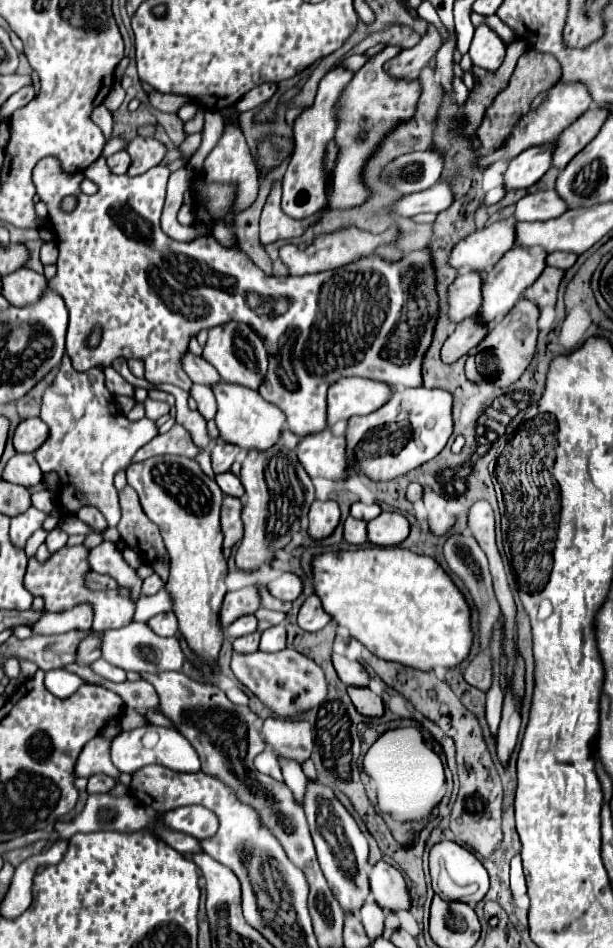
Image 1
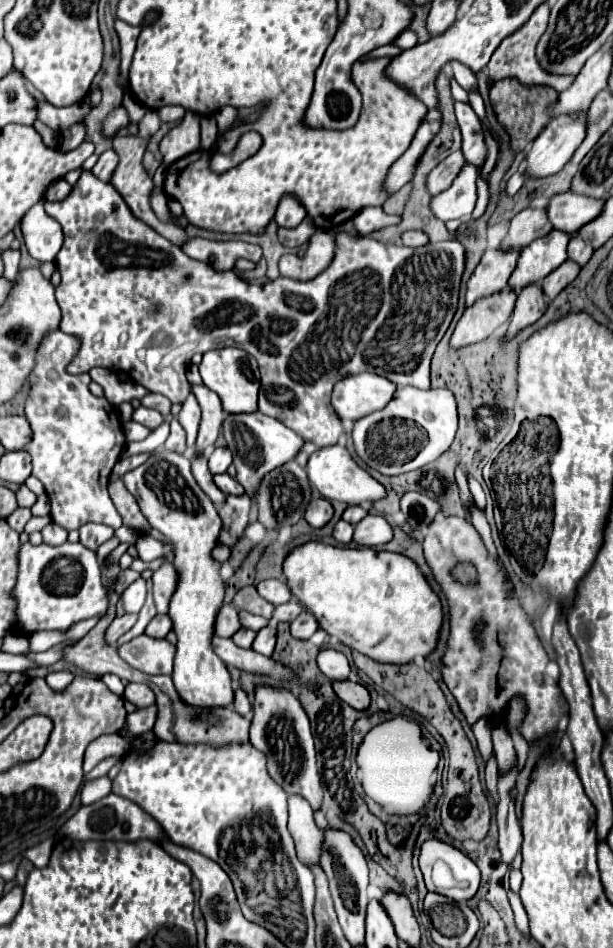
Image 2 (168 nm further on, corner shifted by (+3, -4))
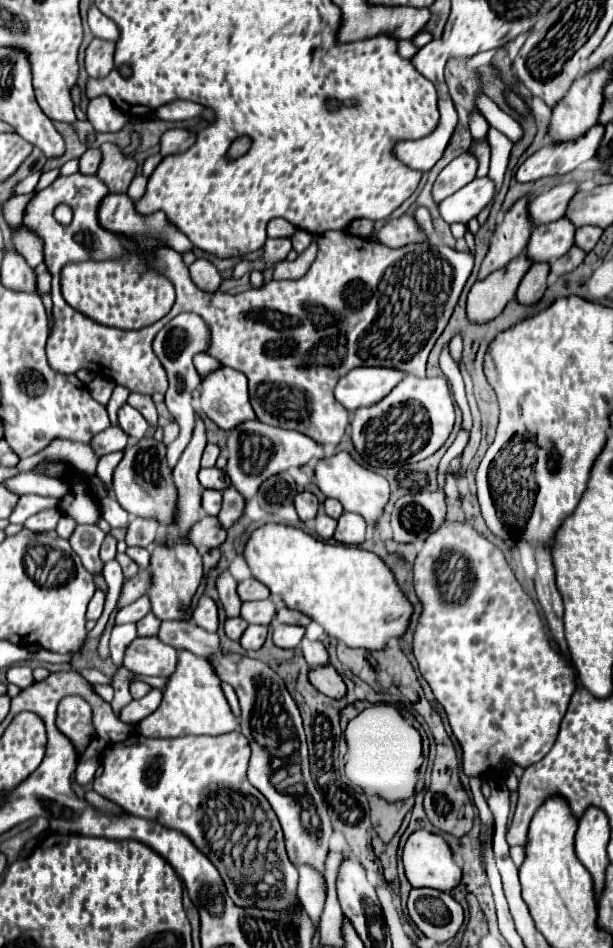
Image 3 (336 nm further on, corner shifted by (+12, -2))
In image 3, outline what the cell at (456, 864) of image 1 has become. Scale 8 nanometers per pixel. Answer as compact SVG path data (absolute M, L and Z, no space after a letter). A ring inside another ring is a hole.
M415 831L403 849L403 865L405 875L413 887L431 887L441 891L451 891L461 883L461 867L455 863L453 853L443 837L427 833L427 831Z

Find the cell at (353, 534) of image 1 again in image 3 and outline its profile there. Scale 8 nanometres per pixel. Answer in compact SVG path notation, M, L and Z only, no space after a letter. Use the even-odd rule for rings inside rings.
M321 511L321 513L315 517L315 529L317 529L317 535L319 535L321 539L329 541L329 539L333 539L333 533L335 533L335 529L337 529L337 521L331 519L329 515L325 515L325 513Z

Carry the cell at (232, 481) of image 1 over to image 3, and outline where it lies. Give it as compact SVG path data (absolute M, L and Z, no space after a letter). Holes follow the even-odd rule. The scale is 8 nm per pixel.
M211 467L211 469L201 469L199 471L199 481L205 489L227 489L229 487L229 481L227 481L227 475L217 469L217 467Z

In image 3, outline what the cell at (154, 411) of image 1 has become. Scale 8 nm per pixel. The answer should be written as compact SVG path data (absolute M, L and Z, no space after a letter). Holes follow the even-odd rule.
M123 405L119 409L119 425L131 437L131 441L143 439L143 435L149 429L149 423L145 421L145 417L141 417L141 413L131 405Z

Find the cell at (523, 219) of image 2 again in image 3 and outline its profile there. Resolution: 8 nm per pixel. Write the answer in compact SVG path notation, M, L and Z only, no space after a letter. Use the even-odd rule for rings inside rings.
M565 183L565 185L557 185L537 197L533 197L529 201L529 209L527 209L533 227L561 219L567 209L567 203L575 195L575 191L577 191L575 183Z

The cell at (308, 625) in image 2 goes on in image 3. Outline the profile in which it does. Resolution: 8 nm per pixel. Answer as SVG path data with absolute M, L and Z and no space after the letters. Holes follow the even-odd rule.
M277 623L273 627L273 643L277 647L283 647L283 649L293 649L301 643L305 635L305 627L299 627L299 625L281 625Z

